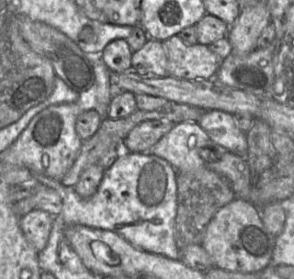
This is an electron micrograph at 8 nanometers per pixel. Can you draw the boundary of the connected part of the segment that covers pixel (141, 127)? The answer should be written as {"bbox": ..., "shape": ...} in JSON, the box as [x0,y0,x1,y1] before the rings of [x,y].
{"bbox":[123,119,174,152],"shape":[[[166,119],[145,120],[129,132],[123,140],[124,146],[131,152],[147,152],[174,126]]]}

